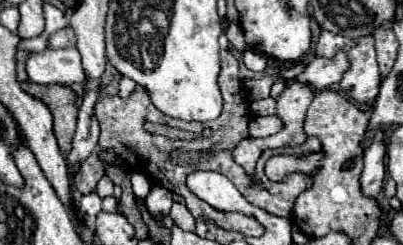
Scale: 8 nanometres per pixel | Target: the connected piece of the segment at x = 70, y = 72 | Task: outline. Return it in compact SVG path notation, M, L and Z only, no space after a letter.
M45 48L43 52L29 52L25 72L27 80L33 84L71 86L73 82L85 80L85 74L81 70L81 56L75 48Z

